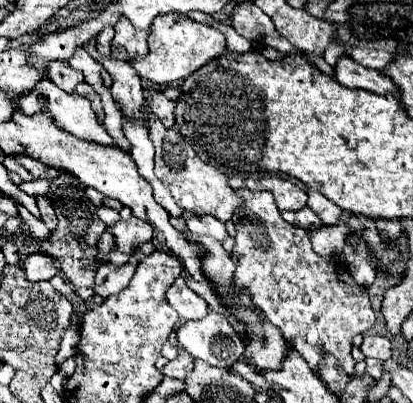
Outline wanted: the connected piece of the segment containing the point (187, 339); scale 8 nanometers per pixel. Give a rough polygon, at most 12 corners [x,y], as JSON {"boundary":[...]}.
{"boundary":[[220,313],[176,333],[194,359],[232,367],[244,343]]}

